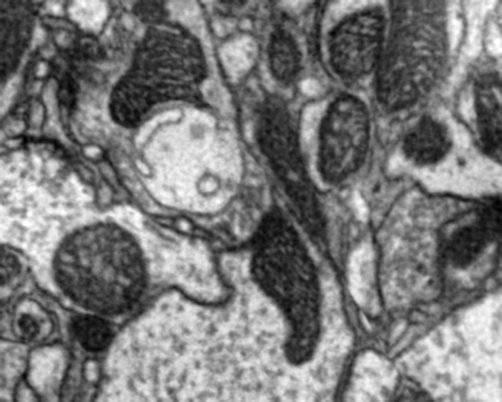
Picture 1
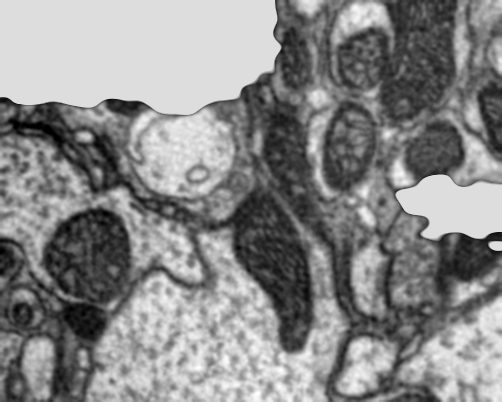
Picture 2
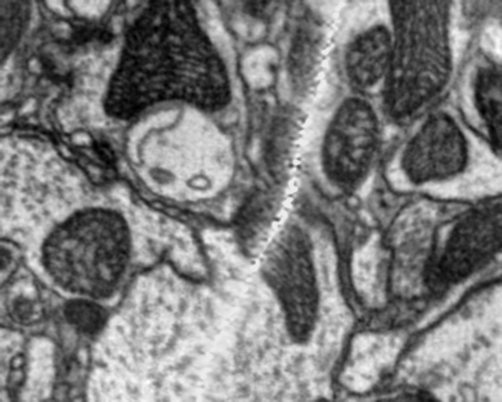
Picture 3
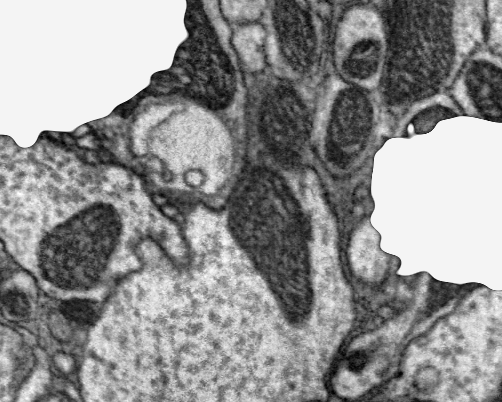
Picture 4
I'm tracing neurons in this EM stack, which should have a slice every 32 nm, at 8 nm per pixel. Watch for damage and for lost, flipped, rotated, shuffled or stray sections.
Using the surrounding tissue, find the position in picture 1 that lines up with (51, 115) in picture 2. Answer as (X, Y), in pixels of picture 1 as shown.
(59, 129)

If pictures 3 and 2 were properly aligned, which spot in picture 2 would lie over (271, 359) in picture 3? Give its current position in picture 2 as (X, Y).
(265, 367)

